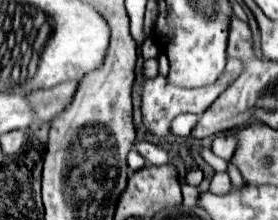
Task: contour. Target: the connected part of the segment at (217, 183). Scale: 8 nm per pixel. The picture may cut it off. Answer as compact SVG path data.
M216 174L212 178L212 182L210 182L210 192L214 192L214 194L226 194L228 190L232 190L230 188L230 178L226 174Z

